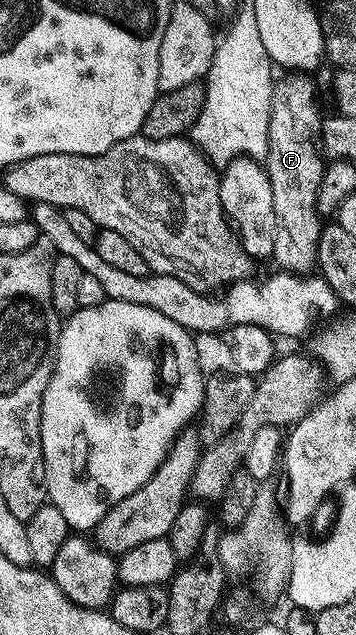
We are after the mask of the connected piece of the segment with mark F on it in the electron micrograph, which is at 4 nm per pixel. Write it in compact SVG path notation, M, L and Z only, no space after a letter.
M287 74L283 81L274 85L271 93L271 117L267 131L267 159L265 167L273 186L273 210L279 219L281 242L275 246L274 263L280 264L284 273L307 274L316 267L319 259L319 230L321 217L317 211L317 190L325 167L320 148L319 104L315 101L315 84L307 74Z

